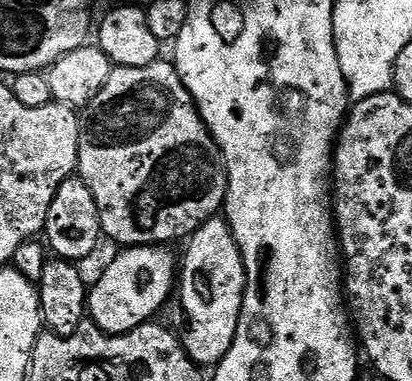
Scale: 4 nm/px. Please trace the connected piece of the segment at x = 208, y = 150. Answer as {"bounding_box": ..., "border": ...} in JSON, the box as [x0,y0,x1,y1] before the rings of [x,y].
{"bounding_box":[77,59,229,247],"border":[[[159,59],[147,67],[114,68],[111,79],[107,79],[107,83],[103,83],[103,91],[99,91],[99,95],[95,95],[95,99],[91,99],[91,103],[84,106],[80,118],[77,173],[85,180],[87,187],[91,187],[91,195],[95,195],[95,207],[99,211],[102,234],[108,240],[110,237],[117,244],[117,247],[164,246],[169,243],[165,241],[179,240],[178,242],[180,242],[182,239],[188,239],[208,217],[218,216],[222,212],[225,196],[229,190],[229,173],[225,170],[225,156],[221,154],[221,148],[217,146],[216,139],[209,134],[209,129],[203,123],[203,119],[197,110],[197,104],[193,102],[191,95],[185,89],[183,79],[172,60]]]}

